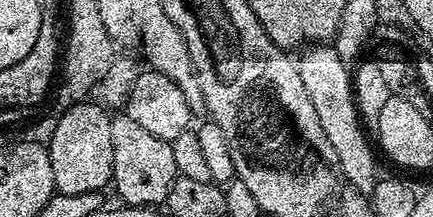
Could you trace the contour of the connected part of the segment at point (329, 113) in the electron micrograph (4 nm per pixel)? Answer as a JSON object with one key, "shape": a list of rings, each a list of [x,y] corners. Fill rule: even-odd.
{"shape":[[[317,43],[315,46],[309,47],[305,52],[308,53],[302,58],[299,57],[298,60],[300,73],[302,74],[302,86],[306,86],[306,95],[310,97],[310,103],[314,105],[314,111],[318,113],[318,122],[322,125],[326,138],[330,138],[330,146],[334,146],[334,154],[338,154],[339,173],[347,183],[349,180],[356,187],[353,189],[359,195],[365,198],[371,197],[378,179],[378,173],[376,173],[377,153],[374,151],[374,144],[370,136],[370,141],[368,141],[368,136],[364,133],[366,128],[361,121],[360,112],[356,109],[356,96],[352,93],[353,73],[350,71],[346,61],[337,54],[335,47],[329,46],[327,43]]]}

